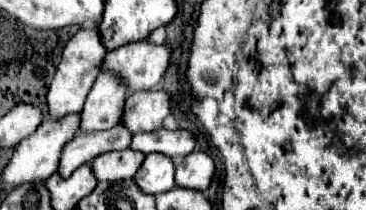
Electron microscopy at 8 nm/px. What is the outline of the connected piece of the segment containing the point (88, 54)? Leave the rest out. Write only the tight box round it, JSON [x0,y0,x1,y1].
[47,25,107,119]

